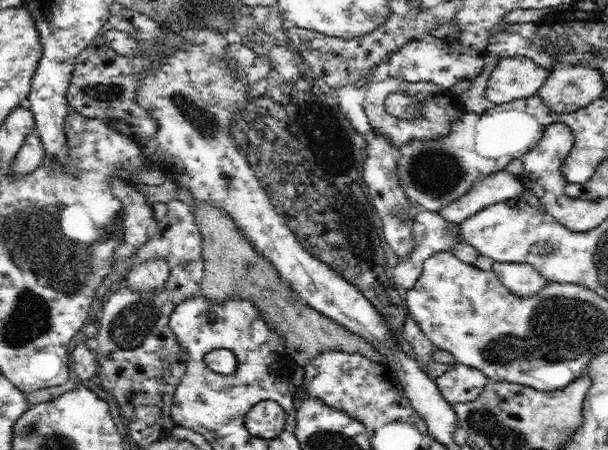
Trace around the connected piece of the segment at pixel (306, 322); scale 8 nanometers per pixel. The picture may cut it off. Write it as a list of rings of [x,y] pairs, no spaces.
[[[169,178],[160,185],[136,183],[134,186],[146,197],[148,203],[179,200],[191,206],[196,224],[203,235],[204,274],[199,294],[210,303],[221,303],[229,299],[250,299],[252,304],[259,308],[265,323],[268,323],[268,326],[280,335],[288,354],[299,366],[305,367],[317,352],[327,350],[360,353],[375,363],[387,364],[389,358],[385,358],[365,338],[357,336],[291,293],[291,288],[280,277],[276,267],[266,260],[261,252],[255,250],[249,241],[245,240],[245,236],[239,232],[236,223],[225,212],[208,203],[197,201],[189,191]]]

